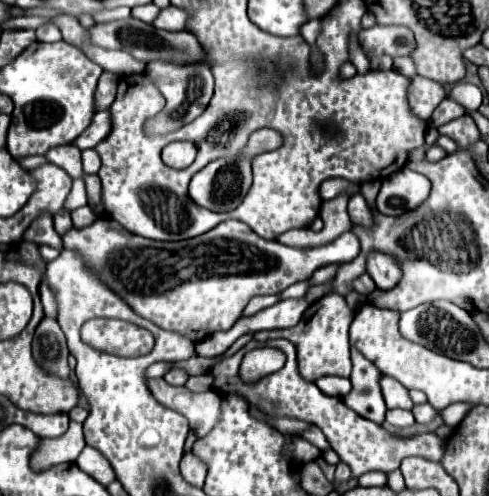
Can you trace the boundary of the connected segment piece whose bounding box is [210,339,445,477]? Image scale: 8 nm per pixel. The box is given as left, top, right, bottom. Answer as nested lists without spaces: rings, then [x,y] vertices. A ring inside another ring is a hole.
[[[275,339],[260,343],[251,340],[246,343],[240,351],[236,351],[230,357],[220,357],[212,367],[210,373],[214,375],[214,383],[212,389],[220,395],[240,395],[246,399],[248,405],[258,407],[262,413],[272,415],[272,417],[296,417],[302,419],[306,423],[312,423],[316,427],[322,429],[322,433],[326,435],[330,447],[338,453],[340,461],[344,461],[351,471],[353,477],[360,477],[362,473],[368,471],[382,471],[382,473],[390,473],[394,469],[400,467],[400,461],[404,457],[424,457],[431,461],[440,462],[444,455],[445,441],[440,439],[435,433],[419,434],[408,438],[396,437],[389,433],[382,425],[368,421],[364,417],[360,417],[358,413],[354,413],[352,409],[348,409],[342,399],[338,397],[326,397],[322,391],[318,391],[318,387],[314,383],[308,383],[304,379],[300,379],[298,375],[298,363],[296,347],[286,339]],[[261,347],[272,347],[284,351],[286,362],[282,371],[270,373],[266,377],[262,377],[258,383],[244,383],[236,373],[240,367],[240,361],[244,357],[244,353]]]

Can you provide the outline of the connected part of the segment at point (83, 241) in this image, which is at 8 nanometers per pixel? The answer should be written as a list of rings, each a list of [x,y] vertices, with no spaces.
[[[110,217],[96,219],[92,225],[82,229],[72,227],[62,235],[62,245],[68,251],[76,251],[82,257],[82,261],[98,275],[98,279],[106,283],[106,287],[110,287],[118,297],[122,297],[134,313],[166,331],[186,335],[192,341],[202,341],[214,331],[230,329],[242,317],[242,309],[254,295],[280,293],[292,283],[310,279],[318,267],[328,263],[346,263],[356,259],[360,253],[360,241],[354,233],[342,233],[336,241],[322,247],[294,249],[278,241],[266,241],[258,237],[242,221],[224,221],[212,231],[198,235],[194,239],[166,243],[134,235]]]

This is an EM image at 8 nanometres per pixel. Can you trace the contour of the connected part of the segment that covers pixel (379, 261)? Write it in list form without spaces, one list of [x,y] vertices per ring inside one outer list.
[[[376,251],[376,253],[370,253],[370,257],[368,257],[368,275],[374,279],[378,289],[386,291],[398,283],[400,267],[390,255]]]

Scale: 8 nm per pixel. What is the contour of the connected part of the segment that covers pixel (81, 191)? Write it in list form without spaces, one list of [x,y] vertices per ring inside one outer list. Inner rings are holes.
[[[76,179],[74,185],[72,185],[72,191],[70,191],[70,195],[68,195],[66,203],[64,203],[64,207],[66,207],[68,211],[74,211],[74,209],[78,209],[78,207],[82,207],[82,205],[88,205],[86,187],[84,187],[84,181],[82,181],[82,179]]]

